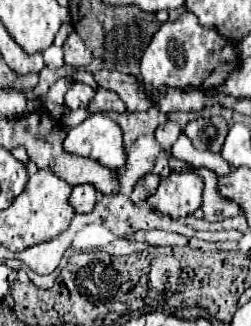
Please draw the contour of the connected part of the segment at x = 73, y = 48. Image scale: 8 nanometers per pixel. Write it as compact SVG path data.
M73 32L73 34L67 38L63 50L65 50L65 64L69 64L69 66L73 66L73 68L85 68L85 66L91 64L91 60L93 60L91 52L85 48L85 44L83 44L83 40L77 36L77 32Z

